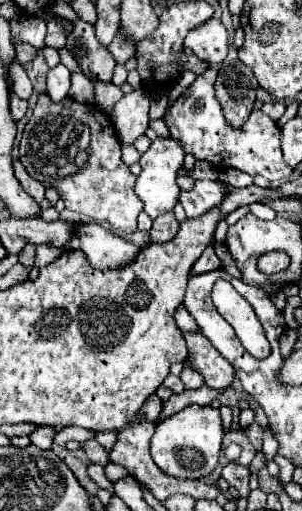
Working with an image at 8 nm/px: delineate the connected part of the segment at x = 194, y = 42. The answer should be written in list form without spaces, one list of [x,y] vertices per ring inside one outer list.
[[[211,17],[201,27],[195,27],[185,37],[183,45],[185,45],[185,49],[193,51],[199,59],[207,61],[209,65],[221,63],[227,57],[227,47],[229,47],[225,25],[219,19]]]

